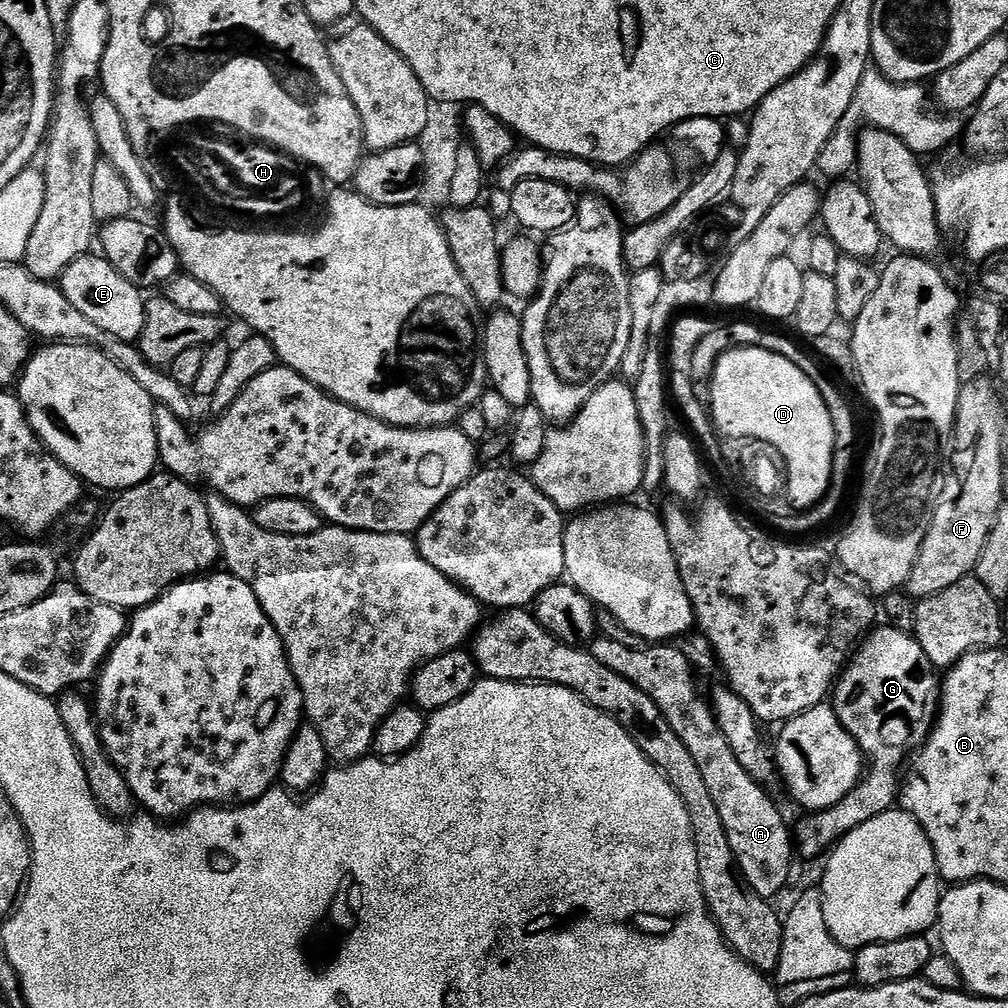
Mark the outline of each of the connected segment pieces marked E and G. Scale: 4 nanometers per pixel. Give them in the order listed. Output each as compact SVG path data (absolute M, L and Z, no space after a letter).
M85 254L70 262L60 275L58 287L64 291L66 298L70 298L75 309L80 310L94 326L98 326L98 330L104 330L114 338L139 341L144 329L145 293L122 278L122 274L118 274L118 270L114 270L112 263L104 259L103 255L92 255Z
M876 626L863 637L862 643L855 649L850 663L834 684L834 707L842 726L856 740L861 753L866 757L867 768L859 784L832 808L808 814L805 820L794 824L794 848L806 859L823 857L850 830L878 818L878 814L889 811L897 803L898 793L902 788L902 768L900 763L904 755L915 746L916 740L923 741L931 733L938 715L938 672L933 668L930 658L922 650L915 635L903 632L891 626Z

